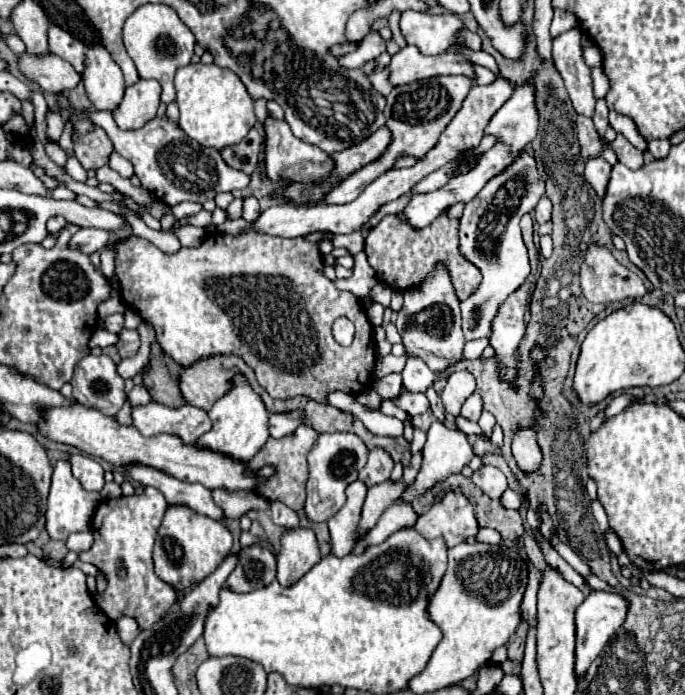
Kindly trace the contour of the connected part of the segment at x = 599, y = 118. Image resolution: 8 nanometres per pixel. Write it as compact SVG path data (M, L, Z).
M598 99L598 101L596 101L595 113L592 120L594 125L596 125L596 129L598 129L598 133L604 135L604 131L606 131L606 127L608 127L608 107L604 99Z

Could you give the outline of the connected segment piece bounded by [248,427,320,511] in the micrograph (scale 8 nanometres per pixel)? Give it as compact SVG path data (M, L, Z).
M298 427L298 431L294 431L294 437L282 437L282 439L268 439L266 445L258 451L258 455L248 463L248 469L258 469L266 463L274 465L276 467L276 475L266 481L258 493L262 497L266 497L268 501L282 501L286 503L288 507L292 507L294 511L298 511L304 501L306 501L306 481L308 481L308 453L310 449L316 445L318 441L318 433L312 429L312 427Z

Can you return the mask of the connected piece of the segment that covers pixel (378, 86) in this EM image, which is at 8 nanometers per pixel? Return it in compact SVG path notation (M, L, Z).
M386 67L382 73L370 73L370 75L368 75L368 79L370 79L372 87L374 87L380 95L384 95L384 97L392 91L390 83L386 83L386 75L388 75L388 67Z

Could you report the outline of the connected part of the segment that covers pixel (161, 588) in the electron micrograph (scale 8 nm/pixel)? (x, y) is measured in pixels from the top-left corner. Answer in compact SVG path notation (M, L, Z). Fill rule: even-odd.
M146 487L142 495L122 495L118 499L106 499L100 503L92 533L94 533L94 547L80 553L82 561L94 563L98 569L106 573L106 593L98 595L100 609L112 619L120 619L122 615L130 615L138 619L140 629L150 629L156 621L162 619L162 615L170 609L170 605L176 601L176 591L172 585L162 581L154 573L152 565L152 545L154 535L162 523L162 515L166 511L168 503L164 495L154 489ZM118 565L126 571L124 577L118 577Z

